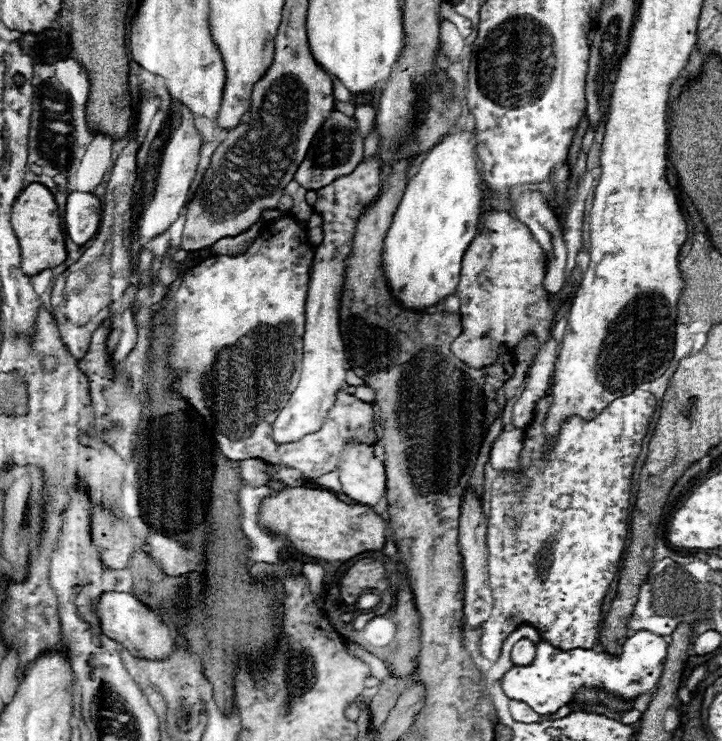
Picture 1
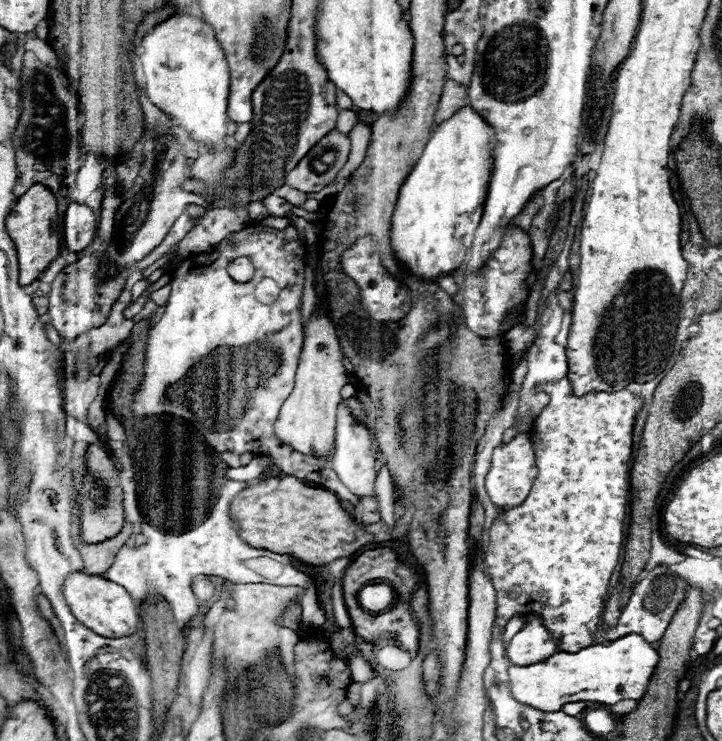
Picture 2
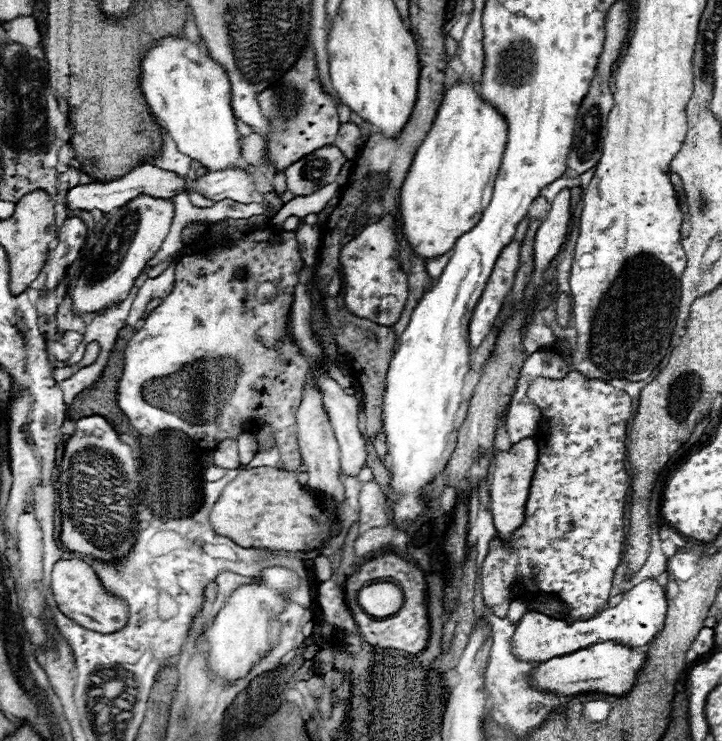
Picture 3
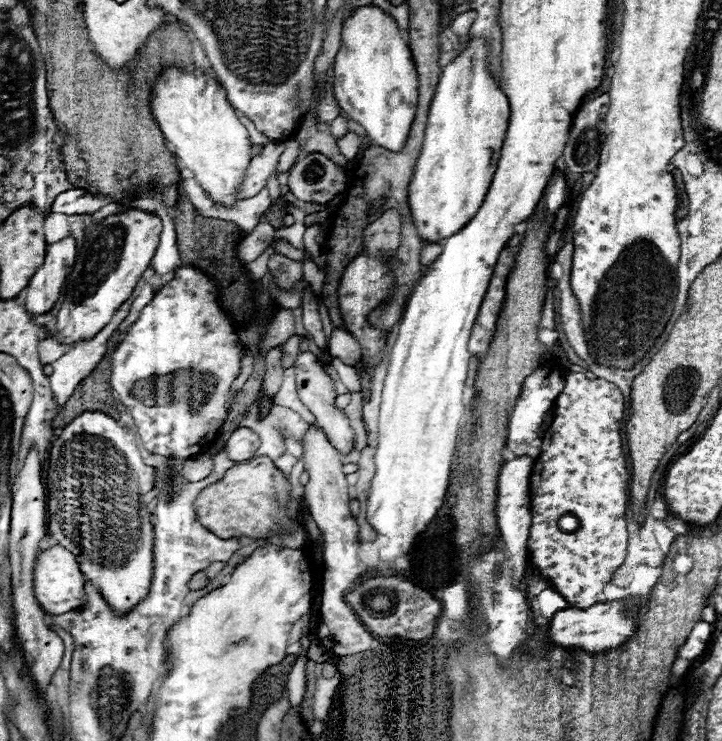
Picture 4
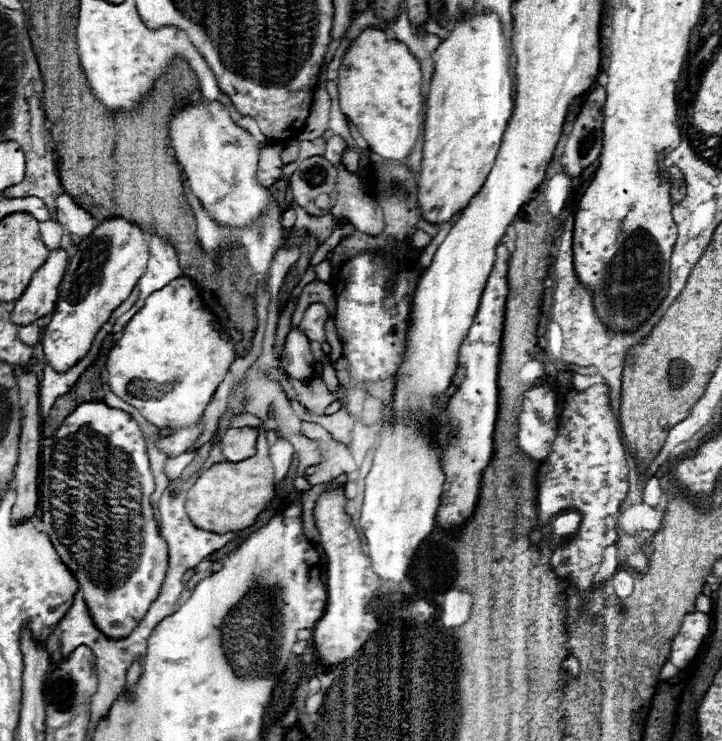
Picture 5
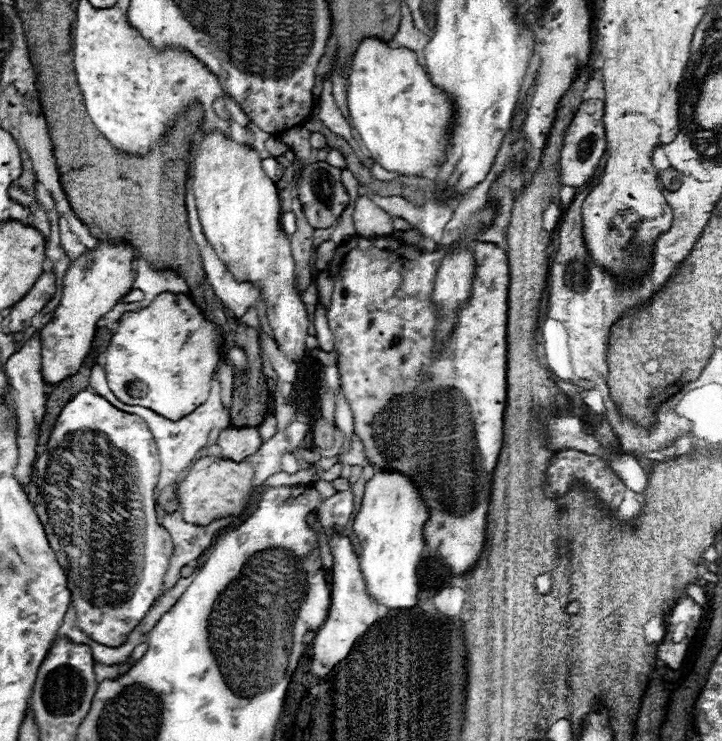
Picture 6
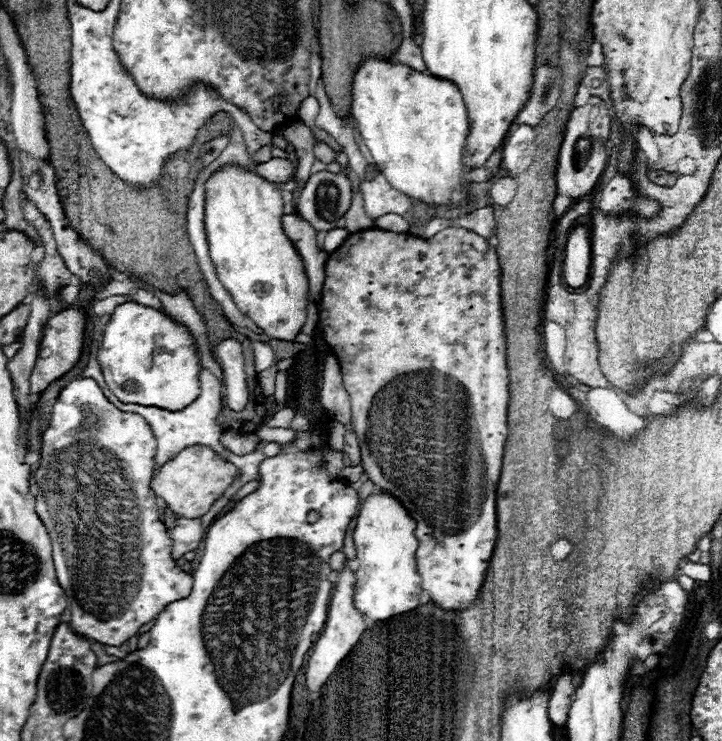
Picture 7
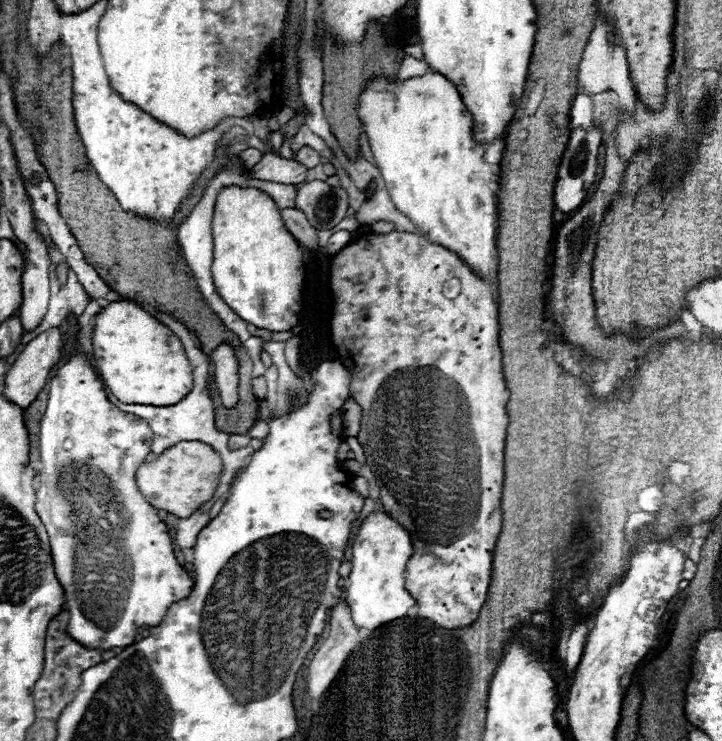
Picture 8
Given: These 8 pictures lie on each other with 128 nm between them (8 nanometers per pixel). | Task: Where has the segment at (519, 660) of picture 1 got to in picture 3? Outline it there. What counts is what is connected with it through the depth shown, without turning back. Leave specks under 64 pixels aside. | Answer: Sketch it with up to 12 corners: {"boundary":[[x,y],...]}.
{"boundary":[[652,580],[590,620],[524,614],[514,654],[546,662],[598,642],[644,648],[666,618]]}

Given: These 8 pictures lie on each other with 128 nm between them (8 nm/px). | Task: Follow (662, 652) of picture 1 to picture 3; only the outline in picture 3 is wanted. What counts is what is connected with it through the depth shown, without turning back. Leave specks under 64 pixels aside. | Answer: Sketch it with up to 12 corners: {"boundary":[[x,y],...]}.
{"boundary":[[600,642],[534,670],[558,696],[634,686],[646,654]]}

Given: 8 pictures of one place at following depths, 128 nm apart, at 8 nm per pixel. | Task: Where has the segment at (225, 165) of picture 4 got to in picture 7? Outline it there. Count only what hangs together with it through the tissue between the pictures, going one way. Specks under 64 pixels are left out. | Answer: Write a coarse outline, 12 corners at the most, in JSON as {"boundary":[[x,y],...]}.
{"boundary":[[206,182],[218,280],[270,338],[306,322],[308,278],[274,182]]}

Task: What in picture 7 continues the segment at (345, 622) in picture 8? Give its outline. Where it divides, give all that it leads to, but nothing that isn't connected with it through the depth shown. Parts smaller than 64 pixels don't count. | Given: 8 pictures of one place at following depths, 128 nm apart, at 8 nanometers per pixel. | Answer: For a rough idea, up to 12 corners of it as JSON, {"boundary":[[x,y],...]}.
{"boundary":[[348,566],[332,592],[326,626],[308,658],[318,692],[375,623],[354,608]]}

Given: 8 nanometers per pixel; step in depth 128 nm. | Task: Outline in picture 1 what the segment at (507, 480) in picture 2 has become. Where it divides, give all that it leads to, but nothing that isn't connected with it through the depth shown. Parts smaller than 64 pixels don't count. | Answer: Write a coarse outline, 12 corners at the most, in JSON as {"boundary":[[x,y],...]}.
{"boundary":[[502,430],[490,464],[496,472],[518,472],[524,432]]}

